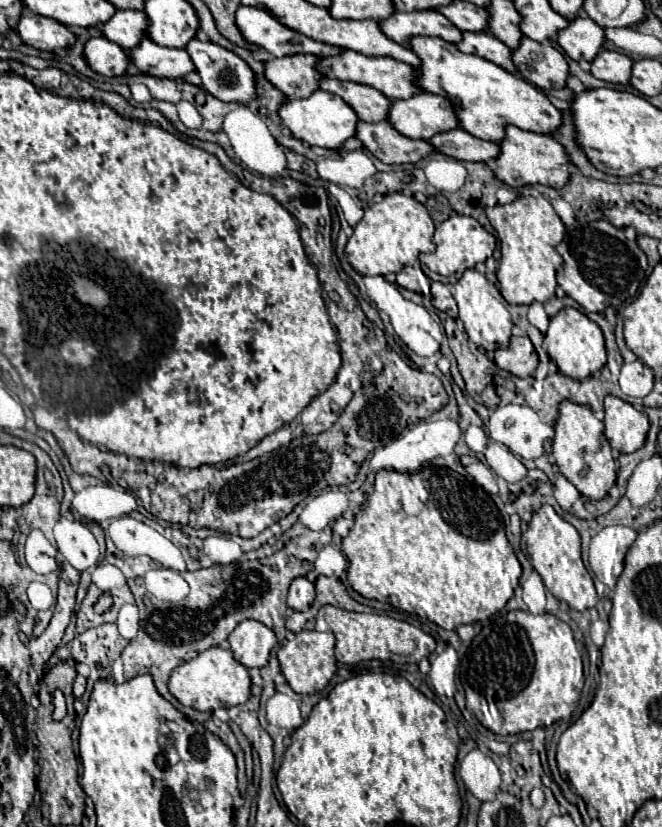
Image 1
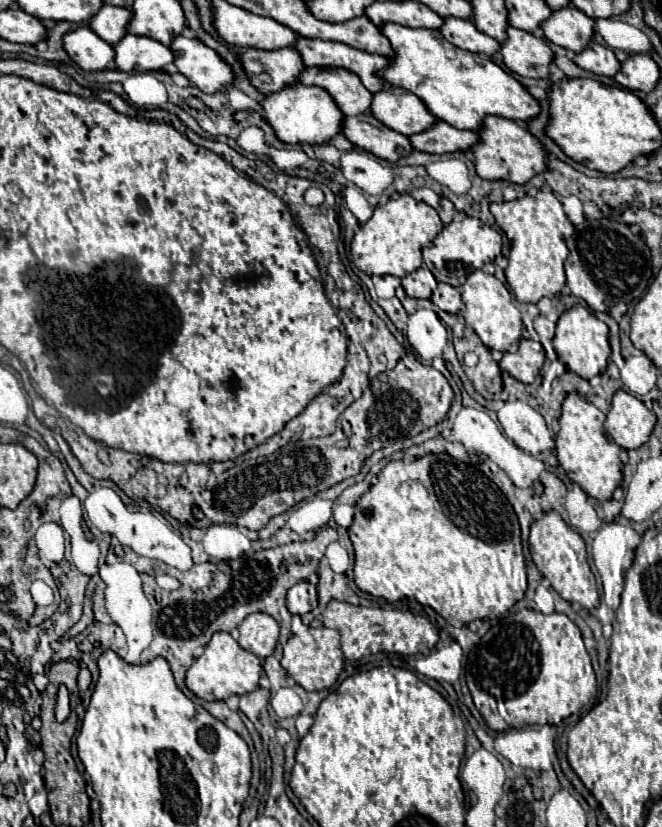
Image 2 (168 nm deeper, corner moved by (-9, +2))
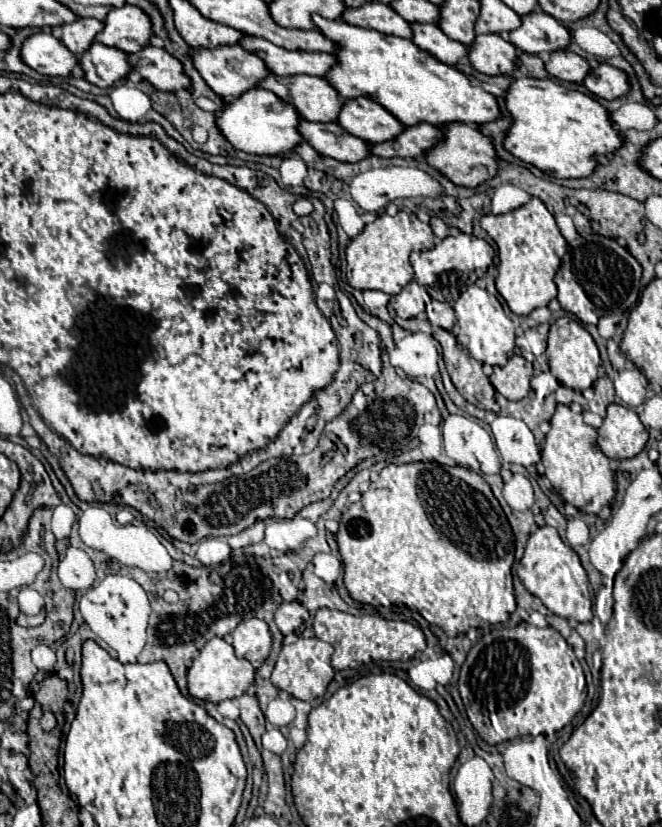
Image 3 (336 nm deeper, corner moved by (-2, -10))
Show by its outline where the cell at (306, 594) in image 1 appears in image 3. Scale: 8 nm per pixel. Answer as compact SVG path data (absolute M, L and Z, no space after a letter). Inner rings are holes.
M298 601L282 603L282 605L276 609L276 615L274 615L276 625L278 625L278 629L280 629L284 635L294 633L308 617L310 617L310 615L308 615L306 607L304 607L302 603L298 603Z

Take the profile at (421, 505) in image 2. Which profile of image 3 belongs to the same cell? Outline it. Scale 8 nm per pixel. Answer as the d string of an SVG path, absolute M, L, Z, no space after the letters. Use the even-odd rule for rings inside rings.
M436 461L428 463L408 463L408 465L386 465L380 471L378 481L370 483L370 489L362 495L362 499L354 505L350 505L342 513L340 531L336 533L336 543L344 561L344 585L350 593L350 597L358 603L372 605L372 607L389 607L392 605L405 605L408 609L418 611L428 623L438 625L448 637L456 637L466 633L470 627L482 627L484 623L498 625L508 621L508 617L516 609L516 597L512 587L512 563L514 563L514 535L510 529L510 523L492 495L488 483L474 471L468 471L464 467L444 467Z

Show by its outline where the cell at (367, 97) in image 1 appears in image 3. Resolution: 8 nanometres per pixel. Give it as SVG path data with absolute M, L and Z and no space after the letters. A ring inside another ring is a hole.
M270 73L262 87L276 93L282 101L296 107L302 119L332 123L338 119L338 109L342 109L342 99L322 77L312 75L294 75L294 77L278 77Z

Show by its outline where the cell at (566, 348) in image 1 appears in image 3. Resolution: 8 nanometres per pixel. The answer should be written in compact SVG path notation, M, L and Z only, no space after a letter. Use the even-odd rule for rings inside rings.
M560 317L550 325L548 335L548 349L546 349L548 365L552 365L552 375L566 387L574 391L588 389L598 379L600 369L600 353L592 339L592 335L572 317Z

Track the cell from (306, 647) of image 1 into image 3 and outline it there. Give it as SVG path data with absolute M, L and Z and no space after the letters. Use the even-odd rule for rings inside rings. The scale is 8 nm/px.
M300 637L294 645L284 645L276 659L276 667L272 671L274 687L302 701L314 701L316 697L322 697L328 689L328 683L334 679L334 669L330 661L332 653L334 653L334 647L326 641L320 641L318 637L312 637L312 639Z

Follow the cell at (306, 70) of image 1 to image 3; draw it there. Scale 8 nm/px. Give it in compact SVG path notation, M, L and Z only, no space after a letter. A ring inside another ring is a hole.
M242 45L202 49L200 53L192 53L192 61L194 61L196 69L200 71L200 75L204 77L204 81L222 99L238 97L238 93L246 93L246 89L258 87L258 81L262 81L262 77L266 77L266 73L270 73L270 69L266 69L266 63L260 57L254 57L254 53L246 53L246 49L242 49Z

